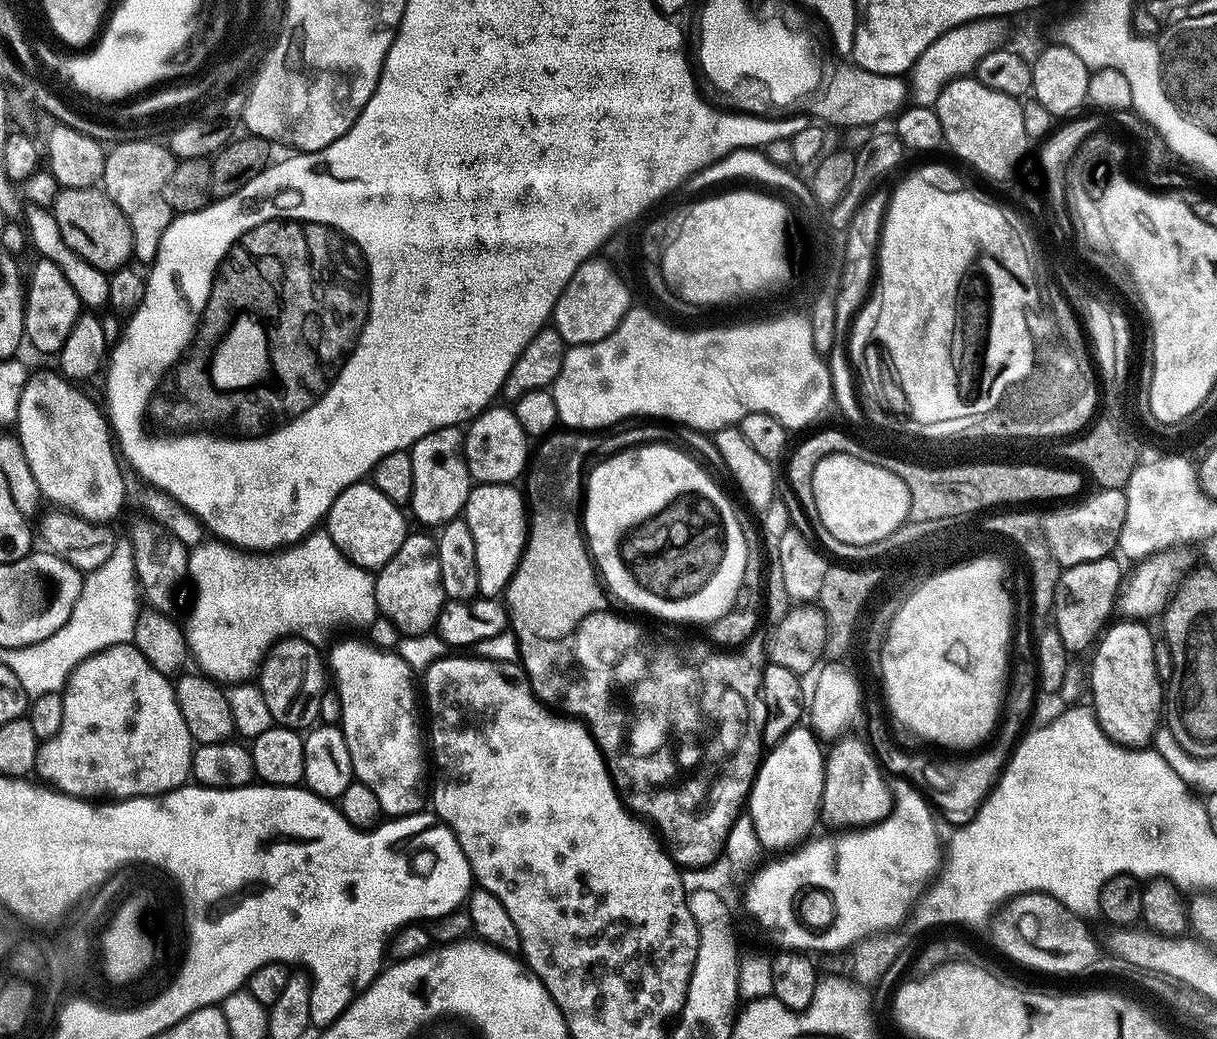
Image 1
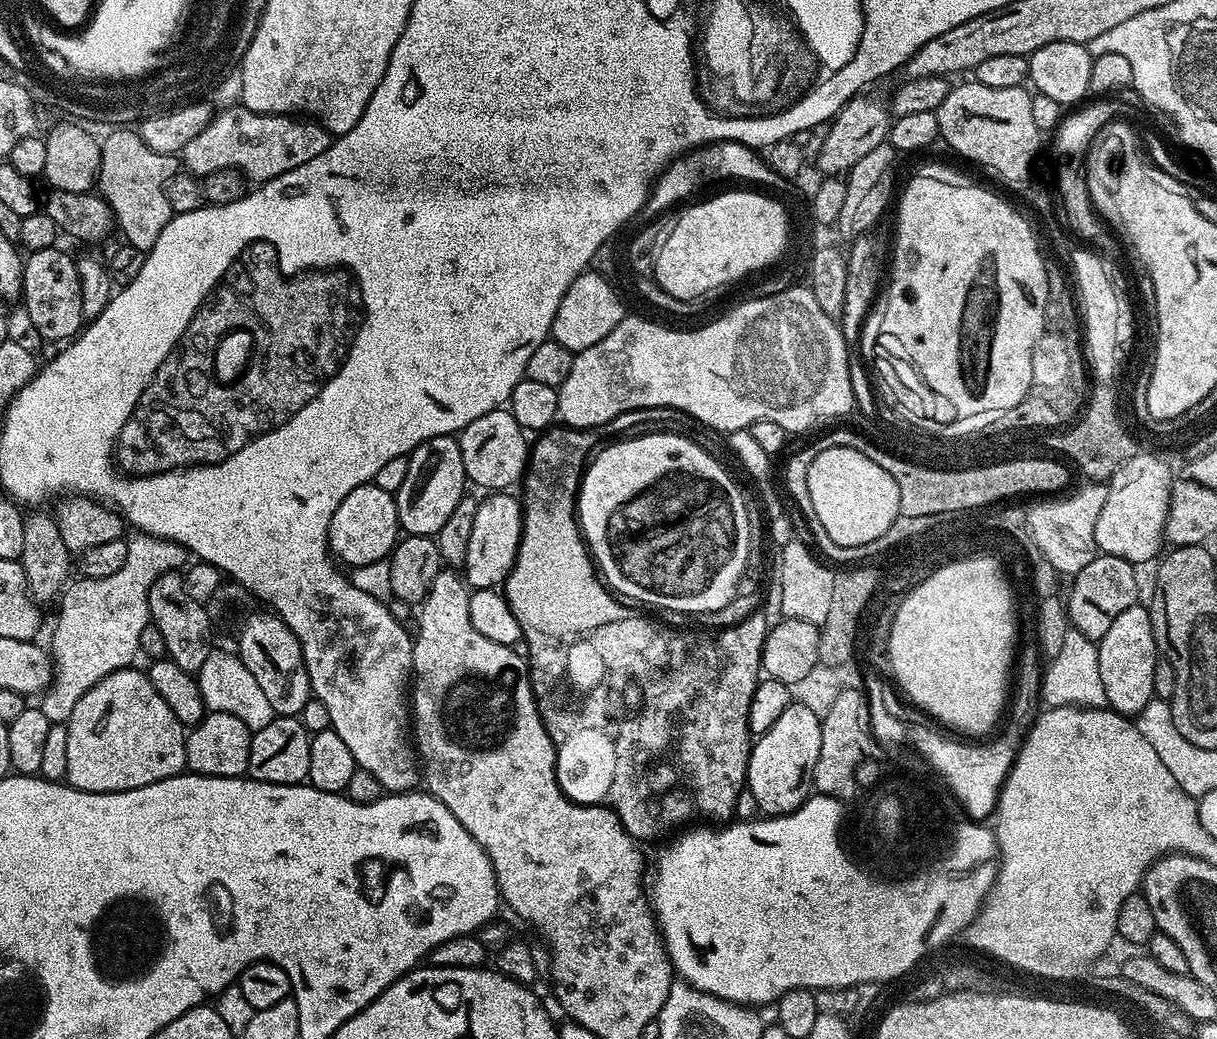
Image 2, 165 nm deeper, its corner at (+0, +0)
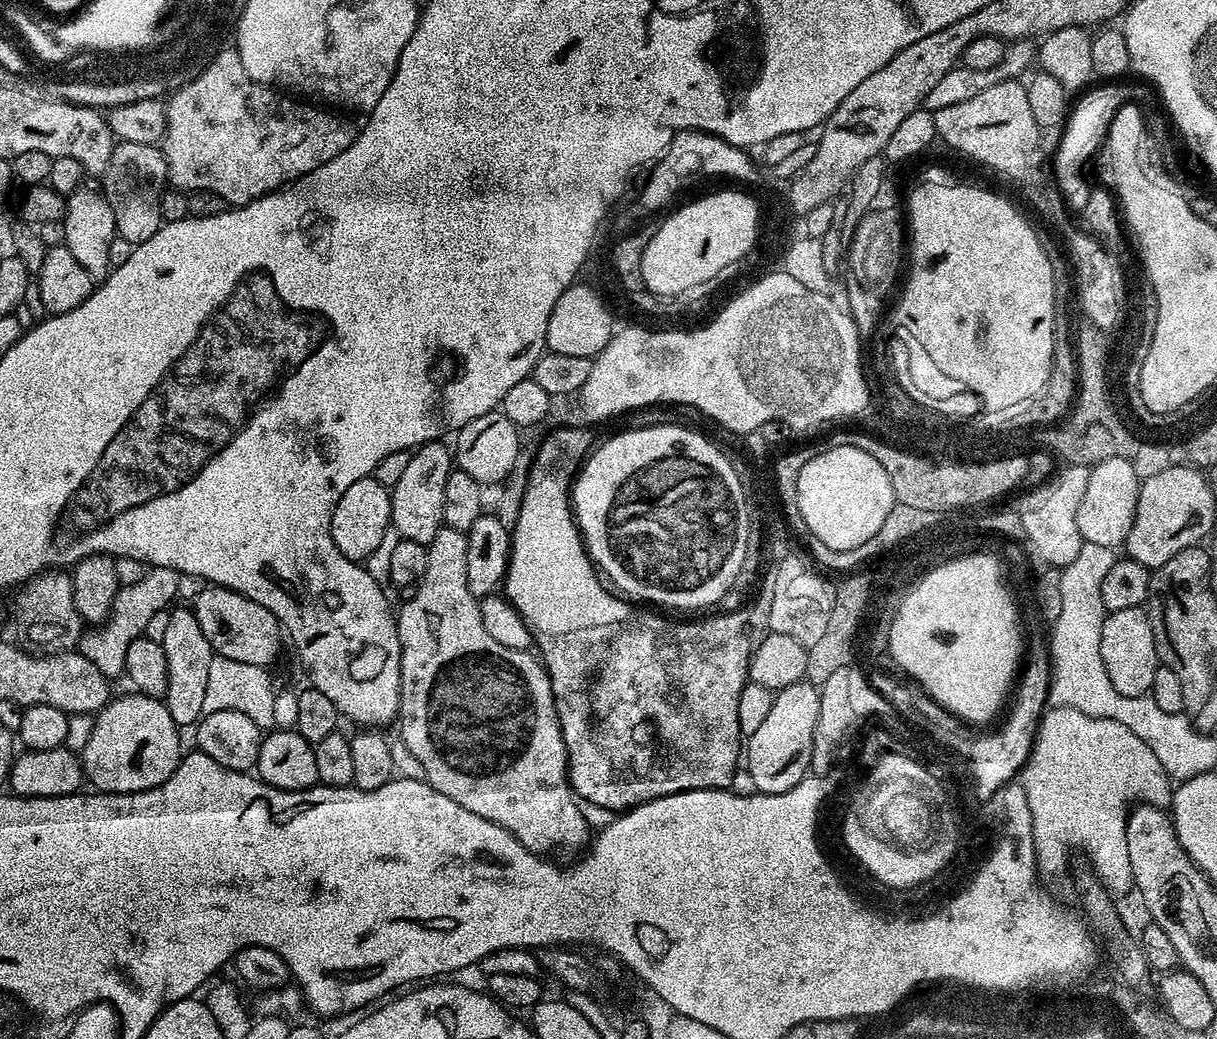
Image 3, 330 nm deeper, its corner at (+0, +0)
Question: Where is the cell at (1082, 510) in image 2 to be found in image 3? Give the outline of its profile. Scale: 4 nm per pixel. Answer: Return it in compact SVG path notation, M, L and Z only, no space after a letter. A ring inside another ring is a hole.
M1069 464L1062 468L1057 476L1050 477L1045 484L1039 485L1037 483L1035 486L1029 487L1023 493L1025 496L1021 498L1020 505L1015 505L1014 508L1014 511L1020 516L1022 530L1026 530L1027 547L1033 548L1048 563L1045 565L1056 570L1063 570L1070 562L1074 562L1080 549L1082 541L1078 530L1078 506L1082 502L1082 494L1086 494L1086 482L1090 482L1090 468L1088 466Z

